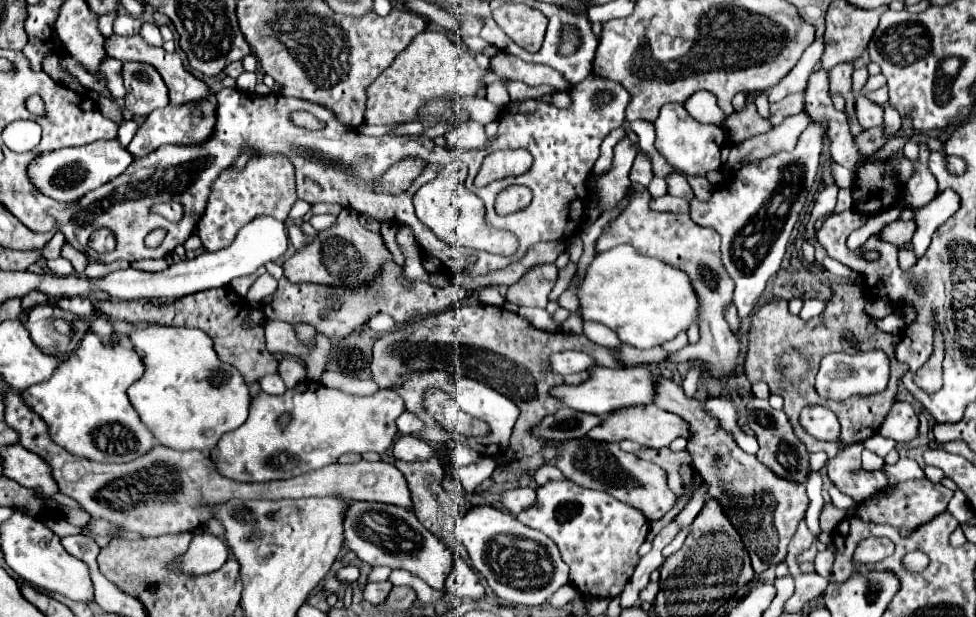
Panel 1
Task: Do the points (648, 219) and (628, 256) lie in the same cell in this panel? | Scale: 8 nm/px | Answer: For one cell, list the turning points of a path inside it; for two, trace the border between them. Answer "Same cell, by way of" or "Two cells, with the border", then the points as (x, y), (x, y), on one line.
Two cells, with the border (597, 253), (609, 251), (618, 245), (631, 245), (638, 253), (659, 259), (687, 273), (697, 297)

